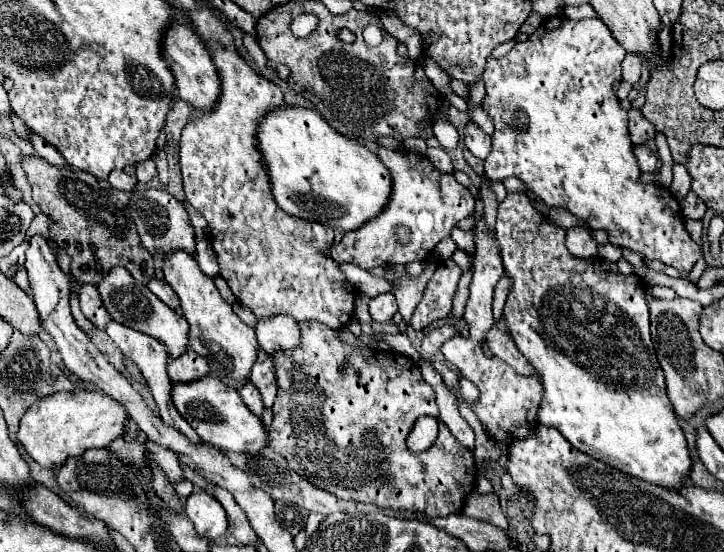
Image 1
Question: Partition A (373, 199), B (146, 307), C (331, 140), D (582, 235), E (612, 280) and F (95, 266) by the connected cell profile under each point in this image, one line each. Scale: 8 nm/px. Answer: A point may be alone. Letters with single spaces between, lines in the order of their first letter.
A C
B
D
E
F

